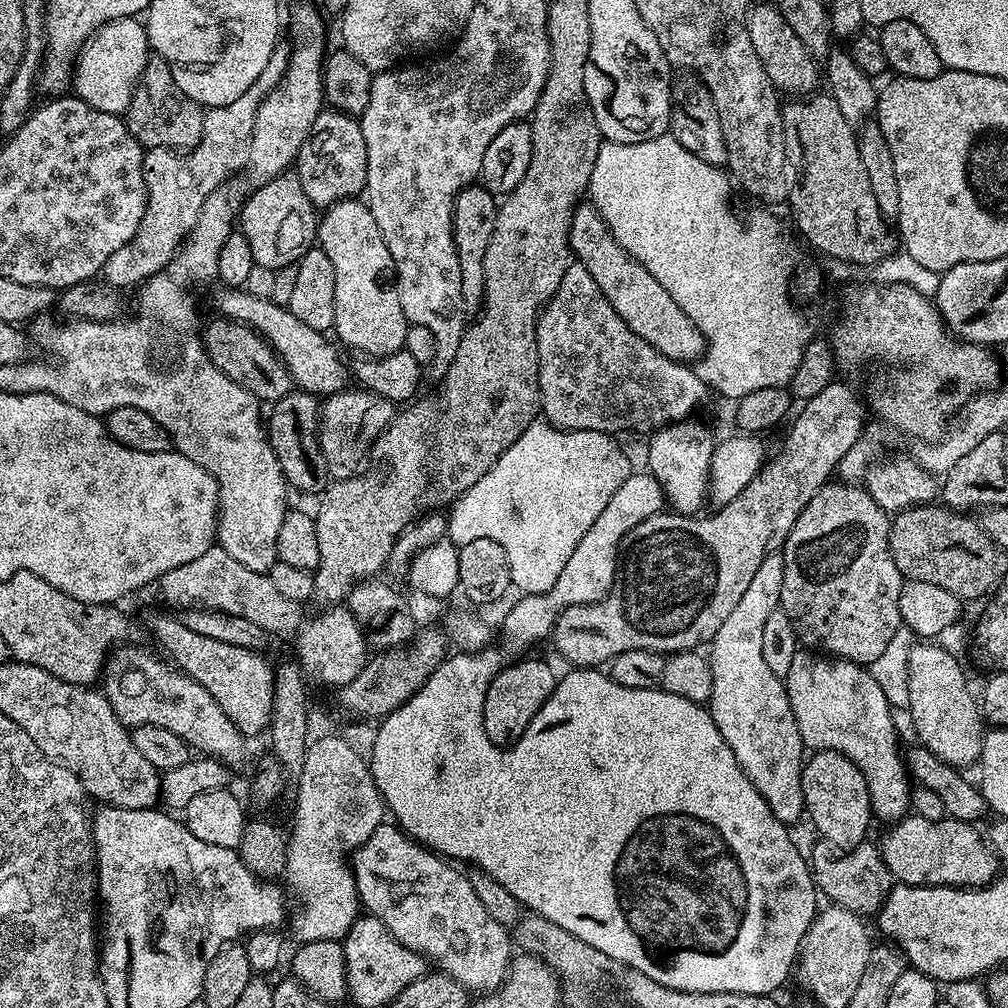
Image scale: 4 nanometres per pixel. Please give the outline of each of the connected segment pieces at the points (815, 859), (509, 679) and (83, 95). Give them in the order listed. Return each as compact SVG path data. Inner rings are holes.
M816 842L812 848L812 856L810 852L812 882L816 885L819 895L823 899L825 896L828 899L825 901L831 902L835 907L850 910L861 918L879 913L880 907L884 905L894 887L892 875L880 856L879 847L875 843L865 842L857 848L840 850L832 854L836 856L827 856L824 851L825 845Z
M520 660L517 664L505 663L486 690L486 702L482 706L482 722L486 726L486 738L501 746L511 746L534 722L534 714L542 710L546 698L556 688L558 672L544 660Z
M137 17L108 20L80 45L74 61L75 95L94 106L94 110L127 112L149 55L148 29Z

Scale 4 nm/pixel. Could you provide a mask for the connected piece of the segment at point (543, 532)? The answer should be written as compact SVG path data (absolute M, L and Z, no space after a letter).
M537 418L530 426L494 462L494 466L470 490L466 490L459 500L451 505L446 516L446 536L453 544L459 546L466 542L474 542L474 538L490 538L506 550L506 562L510 562L510 578L512 588L524 594L548 592L554 582L558 582L558 574L562 574L562 566L574 554L574 546L590 530L594 518L602 514L606 502L610 502L614 492L622 482L634 472L628 465L628 456L615 444L613 437L606 432L594 430L574 430L569 432L563 428L555 428L552 424Z

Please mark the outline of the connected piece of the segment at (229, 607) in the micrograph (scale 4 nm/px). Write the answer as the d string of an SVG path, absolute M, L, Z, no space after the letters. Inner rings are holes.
M219 546L206 550L206 554L194 558L194 562L186 562L186 566L174 566L174 570L160 577L159 588L165 602L179 610L192 610L199 606L204 610L234 614L262 626L262 630L273 637L288 636L300 628L301 605L286 598L274 586L271 575L249 570Z

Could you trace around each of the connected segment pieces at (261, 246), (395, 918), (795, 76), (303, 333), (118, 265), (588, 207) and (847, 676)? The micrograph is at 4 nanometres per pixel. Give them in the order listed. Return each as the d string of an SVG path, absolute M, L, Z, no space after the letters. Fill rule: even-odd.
M289 170L266 182L251 193L253 196L243 201L238 213L238 230L250 242L250 250L254 253L254 262L258 266L285 268L291 264L299 264L301 258L317 243L318 212L313 208L310 198L306 198L306 190L302 190L302 182L298 182L295 171Z
M382 822L350 856L350 867L356 879L363 911L378 918L390 930L390 934L402 946L414 950L425 961L432 960L439 971L457 980L463 988L476 994L495 992L503 984L508 969L512 966L514 941L509 929L499 924L482 906L482 898L474 890L471 879L456 869L455 863L435 853L430 848L417 844L395 823Z
M753 3L747 14L748 33L750 34L750 46L754 46L754 54L758 54L758 62L762 62L762 70L770 78L770 82L781 93L789 92L792 98L804 98L817 91L816 83L821 83L822 72L818 67L815 56L802 46L798 34L790 27L790 22L782 18L782 14L776 9L775 3L760 4Z
M224 286L219 290L220 297L216 300L217 306L220 307L219 315L237 320L240 324L248 324L259 336L264 337L273 352L287 366L297 389L313 393L320 398L345 391L344 379L349 379L349 365L340 361L340 356L336 353L337 345L331 339L328 341L329 337L325 333L314 330L314 326L306 326L306 322L300 321L299 318L294 318L287 306L278 305L270 298L258 298L244 291L243 287Z
M284 42L277 43L274 54L270 54L270 62L266 62L262 74L258 74L254 86L250 86L250 90L246 90L246 94L234 98L234 102L226 102L226 106L207 109L204 114L202 138L198 142L198 146L194 146L190 151L173 150L171 148L149 148L145 151L144 181L146 182L146 191L148 191L146 210L142 214L142 222L138 226L134 238L130 238L130 242L126 242L126 246L122 246L122 250L114 250L114 254L110 254L110 258L104 264L102 276L111 287L117 290L132 287L132 289L135 289L154 274L161 272L172 261L180 245L184 243L185 236L196 225L196 219L206 202L206 198L210 198L210 194L214 194L214 190L227 185L229 183L227 180L239 168L241 171L247 165L248 143L254 130L256 107L260 104L260 101L268 97L269 92L275 92L279 88L280 81L284 79L284 71L288 69L289 55L289 45Z
M591 202L577 204L568 231L568 247L571 255L580 264L586 266L586 270L590 270L594 282L598 282L598 290L602 290L602 294L606 294L606 302L610 302L610 306L614 306L614 310L618 310L618 318L622 318L622 322L626 322L626 326L630 326L630 330L634 330L634 334L638 334L638 338L642 338L647 344L654 346L654 350L658 350L671 360L696 362L692 360L698 359L699 361L705 355L704 335L700 333L698 326L694 326L694 322L690 322L686 310L682 310L680 304L674 302L674 298L670 298L668 291L662 287L662 282L658 282L658 278L654 278L654 274L650 274L650 270L646 270L646 266L642 266L642 262L635 260L617 242L614 234L610 234L602 214Z
M798 650L784 681L805 747L850 758L867 780L873 815L879 821L903 819L911 805L910 774L898 748L892 705L869 669L849 660Z

